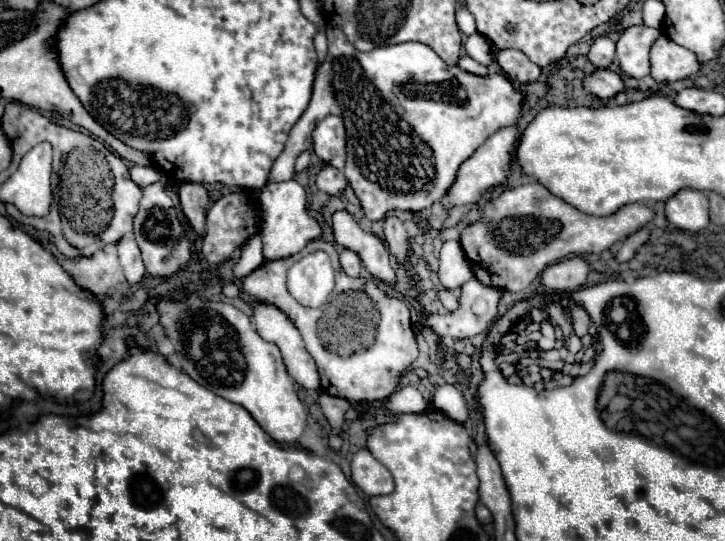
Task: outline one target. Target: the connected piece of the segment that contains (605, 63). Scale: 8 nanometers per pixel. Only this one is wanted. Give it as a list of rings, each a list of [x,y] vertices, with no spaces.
[[[607,36],[597,38],[589,50],[589,60],[595,68],[609,68],[617,60],[615,58],[615,42],[611,42]]]

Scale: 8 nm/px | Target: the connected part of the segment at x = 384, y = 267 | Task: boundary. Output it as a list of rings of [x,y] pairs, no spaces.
[[[349,212],[333,214],[333,234],[339,246],[359,254],[367,272],[375,276],[381,284],[387,284],[387,286],[397,284],[395,270],[389,264],[389,250],[375,234],[363,232]]]

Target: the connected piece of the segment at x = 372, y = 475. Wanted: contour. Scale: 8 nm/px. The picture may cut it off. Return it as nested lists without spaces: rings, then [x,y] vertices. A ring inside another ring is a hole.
[[[365,448],[353,454],[351,478],[367,496],[393,492],[391,472]]]

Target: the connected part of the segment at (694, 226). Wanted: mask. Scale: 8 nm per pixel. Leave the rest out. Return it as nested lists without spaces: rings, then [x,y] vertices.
[[[677,192],[665,202],[665,214],[671,224],[685,232],[699,232],[709,226],[709,200],[703,192]]]

